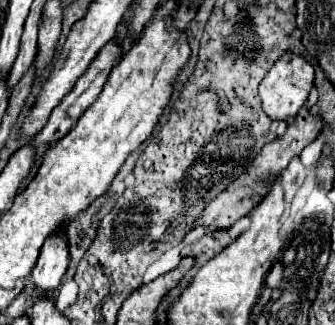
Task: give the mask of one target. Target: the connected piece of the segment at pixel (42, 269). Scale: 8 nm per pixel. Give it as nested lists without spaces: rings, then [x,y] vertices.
[[[59,230],[41,248],[41,258],[37,258],[37,266],[33,266],[31,280],[39,290],[51,292],[61,284],[67,266],[69,266],[69,240],[65,230]]]

